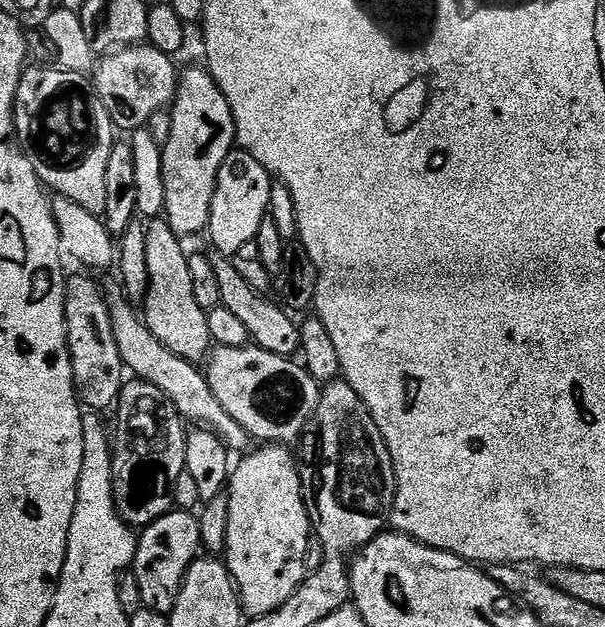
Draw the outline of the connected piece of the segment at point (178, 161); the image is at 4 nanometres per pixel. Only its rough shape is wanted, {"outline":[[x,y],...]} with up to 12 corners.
{"outline":[[184,69],[162,146],[163,214],[206,231],[235,121],[210,70]]}

